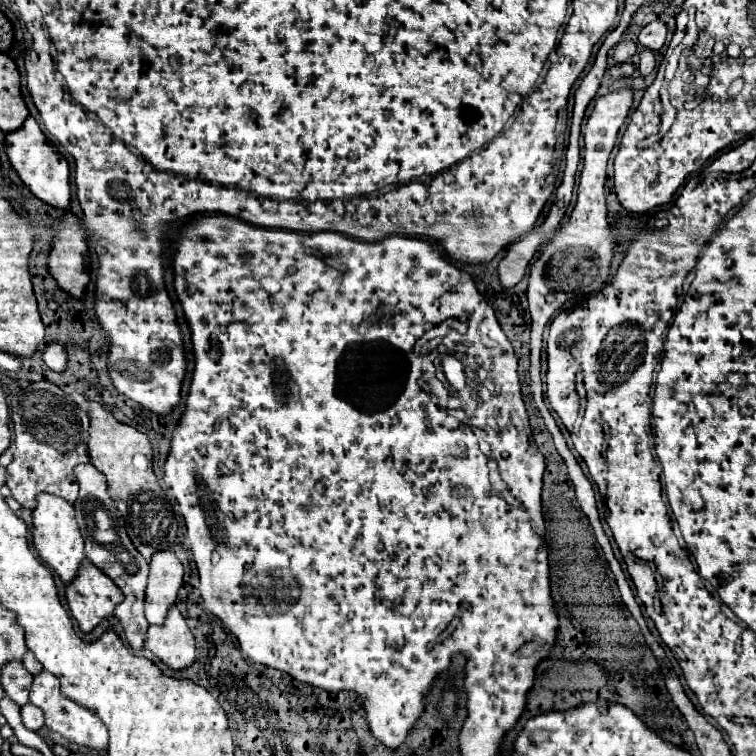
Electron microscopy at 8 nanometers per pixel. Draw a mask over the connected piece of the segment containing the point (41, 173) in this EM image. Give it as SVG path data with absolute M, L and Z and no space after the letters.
M31 116L23 122L23 126L19 130L5 134L5 154L7 154L9 162L11 162L11 166L15 168L15 172L19 174L19 178L23 180L23 184L37 198L41 198L43 202L47 202L51 206L67 208L69 198L71 198L69 164L55 148L51 148L47 136L43 134L39 124Z

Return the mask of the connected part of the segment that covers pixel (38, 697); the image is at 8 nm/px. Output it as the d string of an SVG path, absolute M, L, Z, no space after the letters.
M43 670L39 676L35 676L29 698L31 698L31 704L35 704L35 706L39 706L43 710L47 730L59 734L61 738L69 740L71 744L93 748L97 752L105 752L107 750L107 740L109 740L107 728L87 708L83 708L83 706L79 706L75 702L69 702L67 698L61 696L61 692L59 692L59 678L55 678L53 674L49 674L49 672Z

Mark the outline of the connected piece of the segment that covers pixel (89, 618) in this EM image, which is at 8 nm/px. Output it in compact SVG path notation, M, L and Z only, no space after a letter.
M91 562L79 566L75 582L67 582L65 600L83 632L91 632L123 600L123 592Z

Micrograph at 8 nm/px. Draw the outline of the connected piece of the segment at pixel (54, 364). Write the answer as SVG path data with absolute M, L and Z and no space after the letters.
M59 342L49 344L49 348L45 348L43 360L45 360L45 364L47 364L51 370L55 370L55 372L65 370L65 368L67 368L67 356L65 356L63 344L59 344Z

